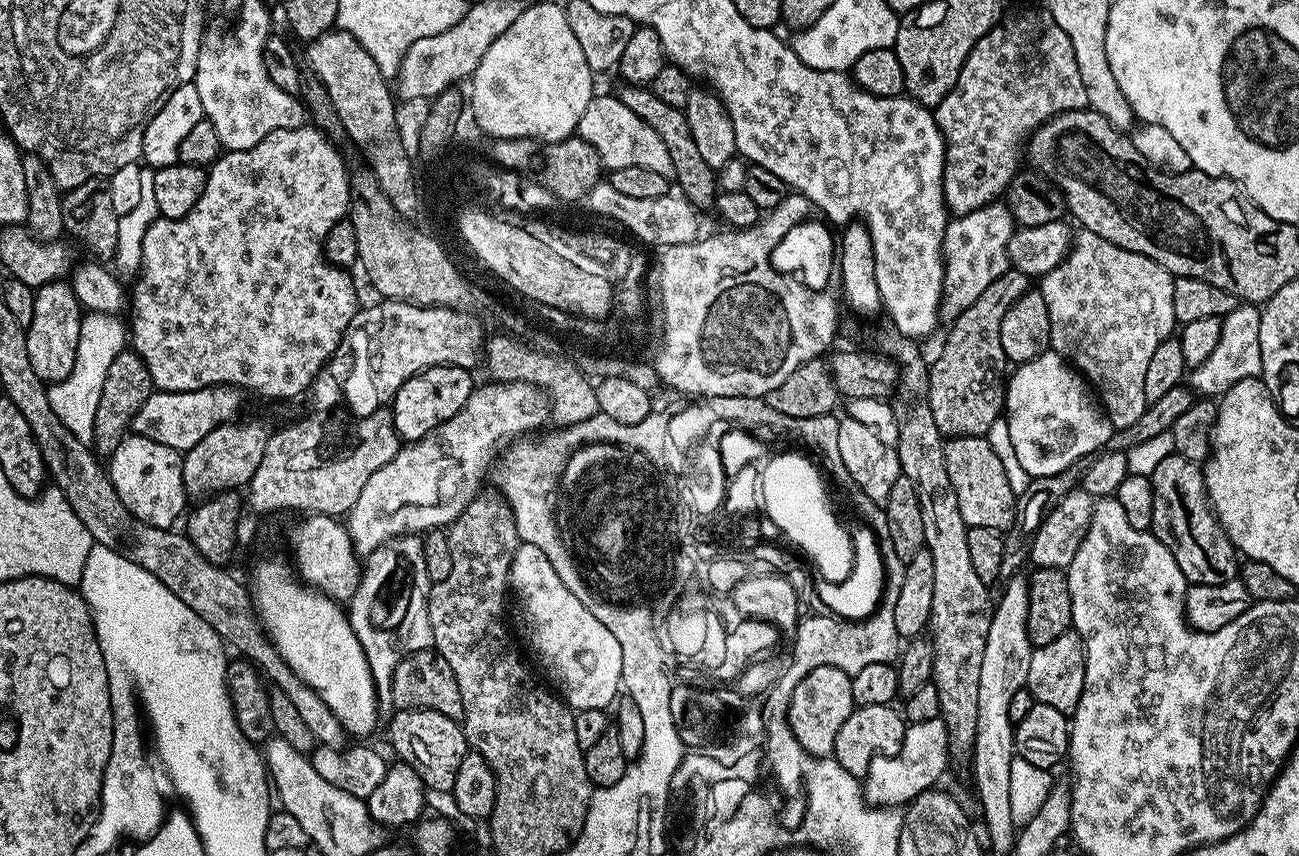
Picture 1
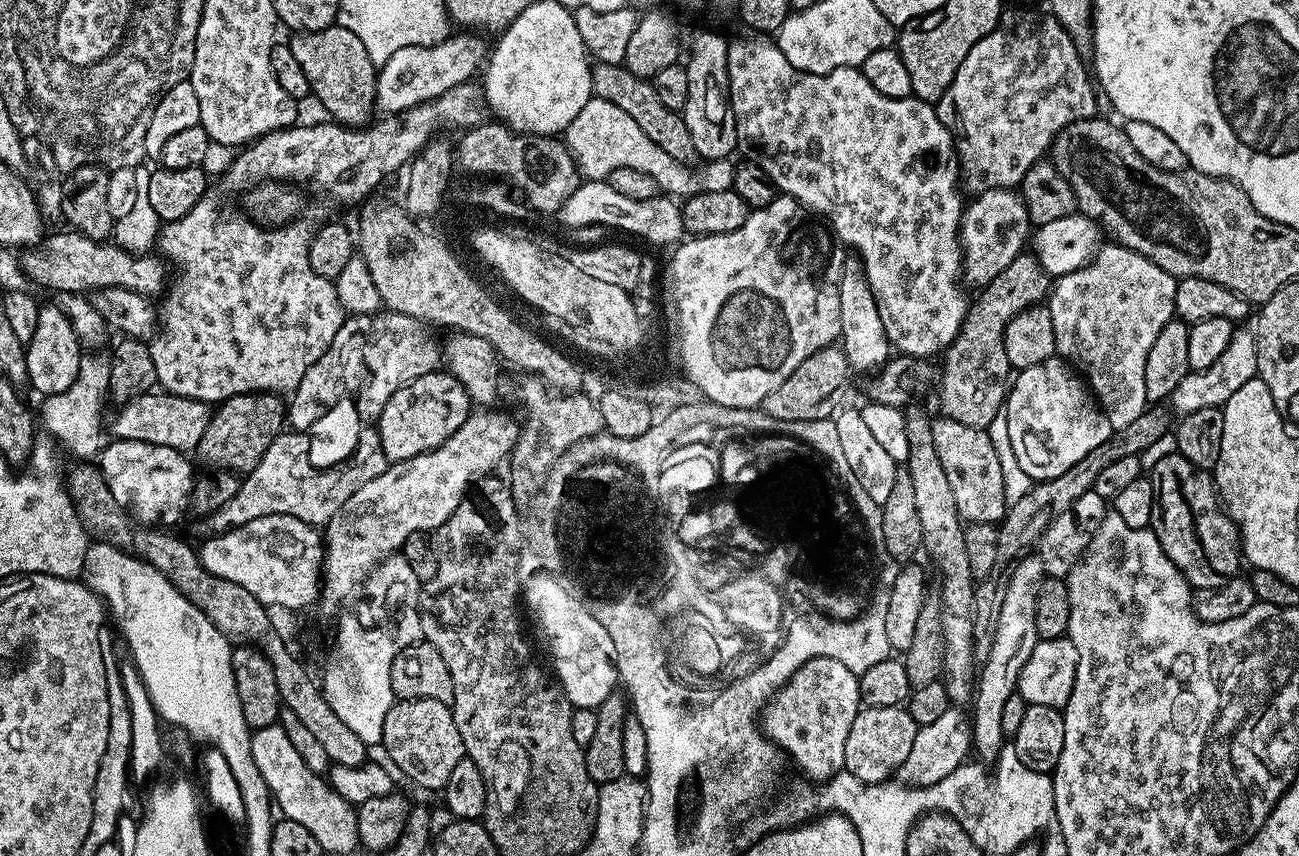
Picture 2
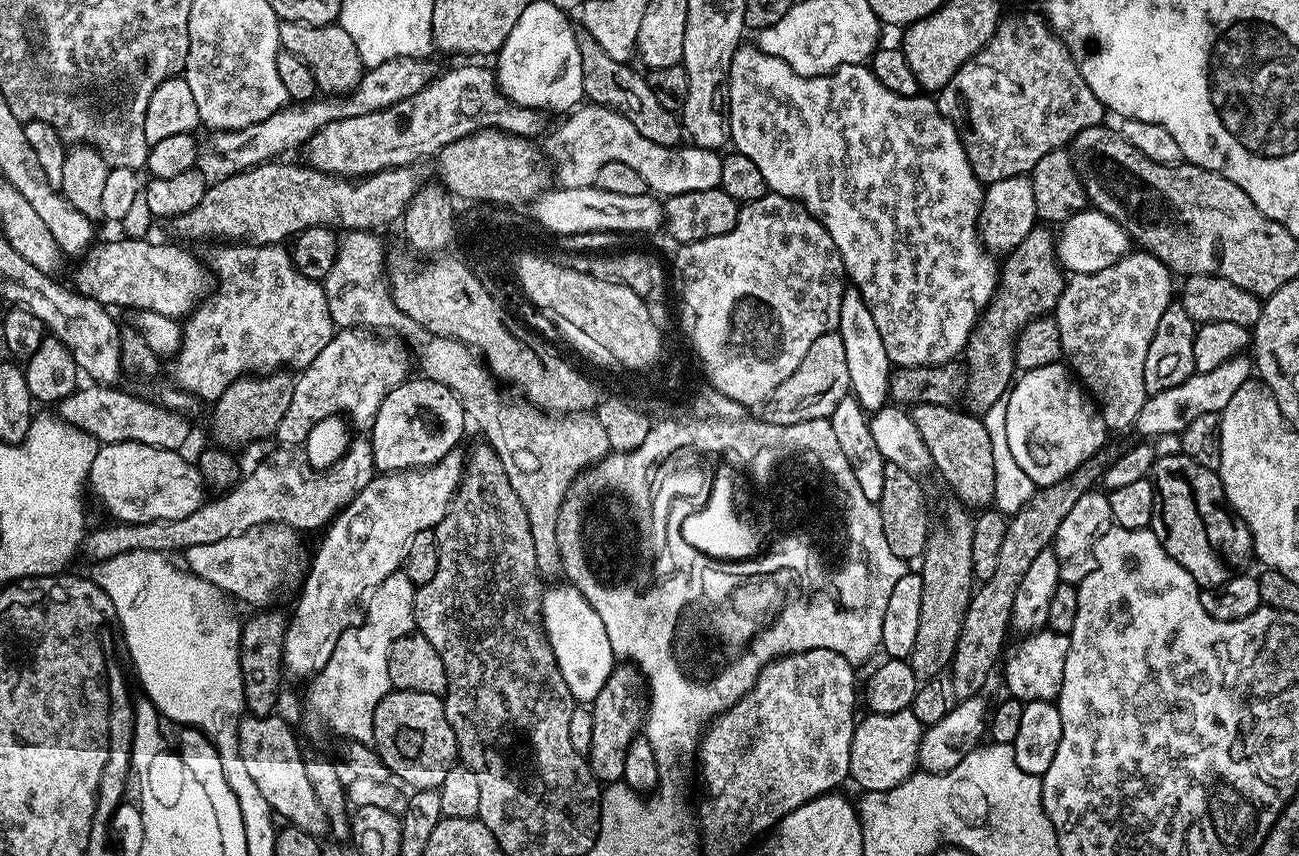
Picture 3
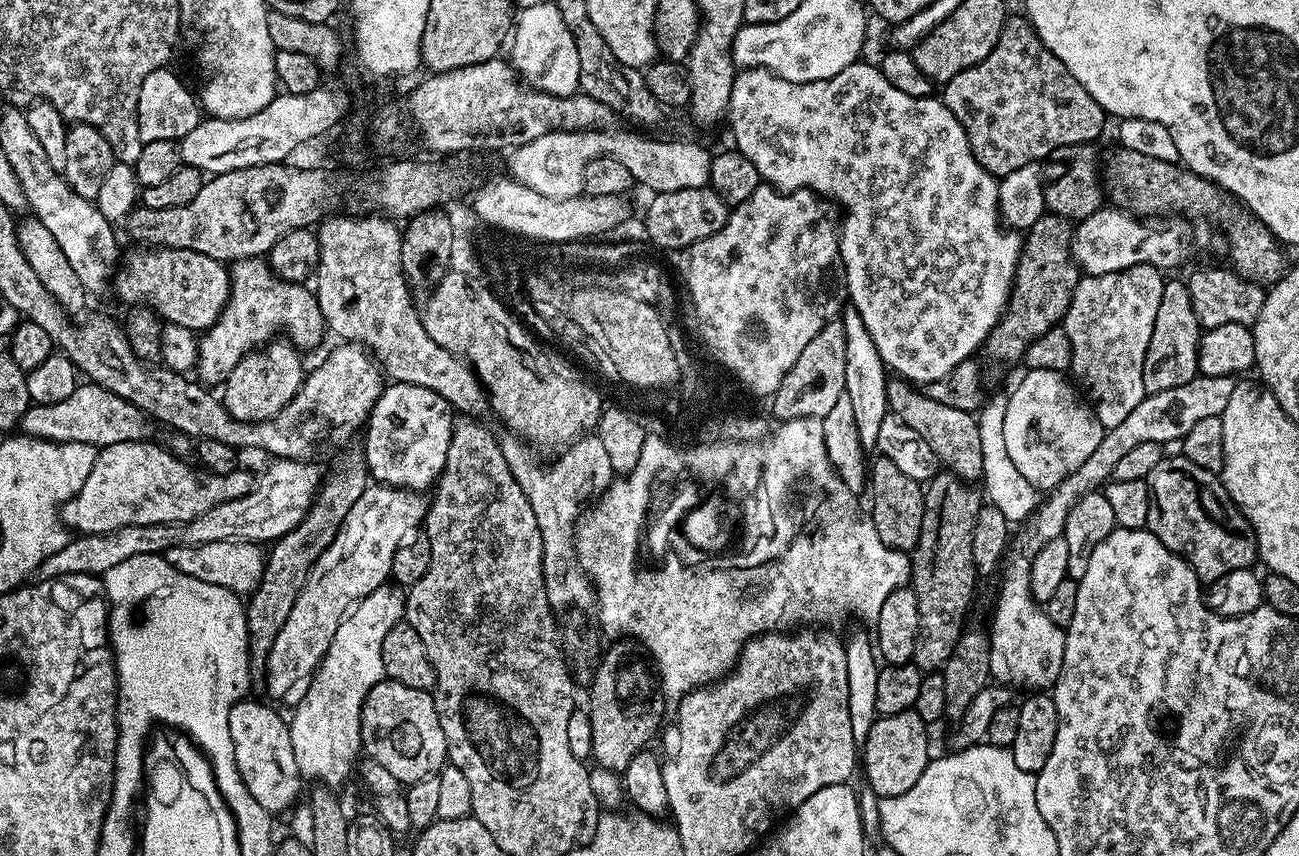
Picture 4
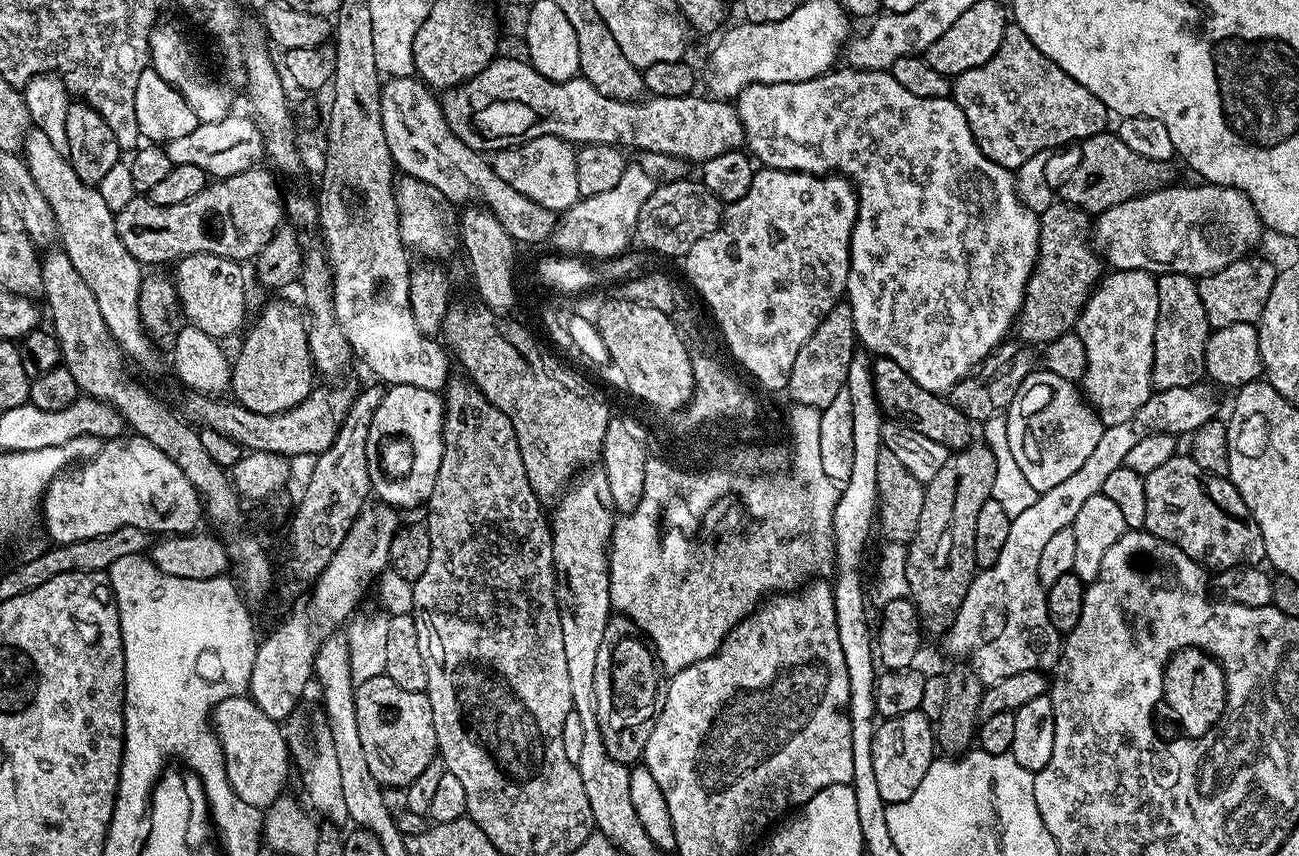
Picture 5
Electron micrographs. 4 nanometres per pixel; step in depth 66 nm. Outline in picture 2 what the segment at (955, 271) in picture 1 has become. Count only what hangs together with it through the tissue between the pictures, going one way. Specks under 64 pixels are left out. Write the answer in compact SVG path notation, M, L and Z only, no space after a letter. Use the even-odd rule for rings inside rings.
M991 188L973 200L976 201L963 209L960 218L962 276L975 286L983 286L998 278L998 274L1025 251L1030 240L1030 221L1024 197L1011 188Z

